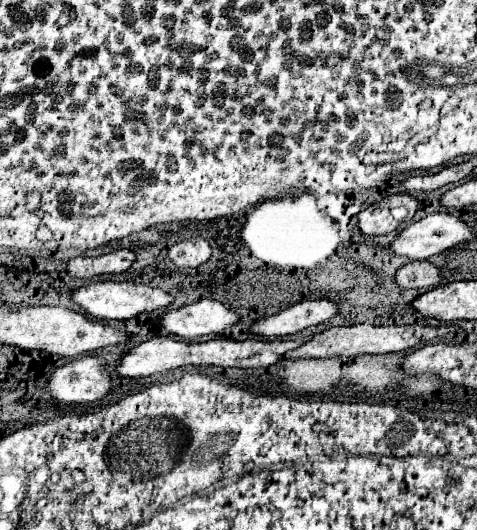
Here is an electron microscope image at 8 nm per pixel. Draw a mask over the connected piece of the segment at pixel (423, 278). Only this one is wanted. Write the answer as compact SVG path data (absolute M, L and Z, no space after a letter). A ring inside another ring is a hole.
M408 262L404 264L396 276L394 276L396 284L400 288L432 288L440 284L440 272L436 266L432 266L430 262Z

